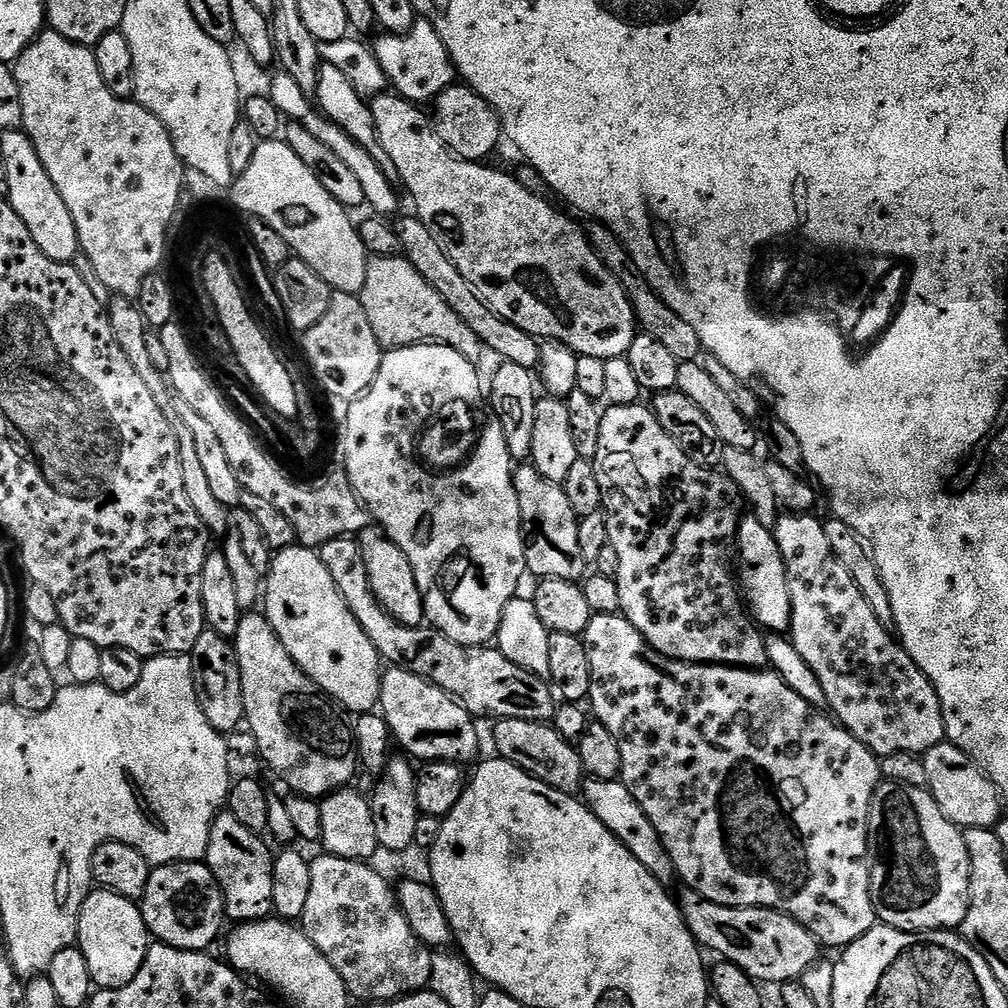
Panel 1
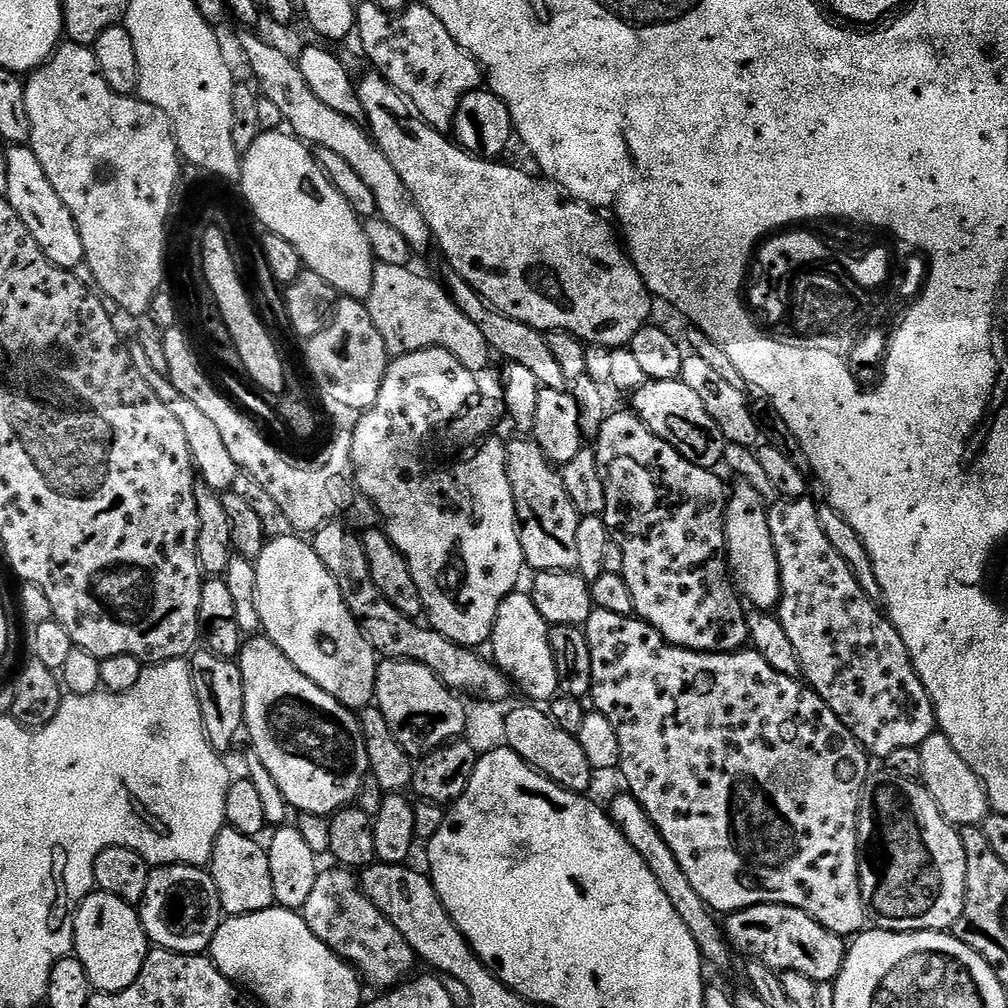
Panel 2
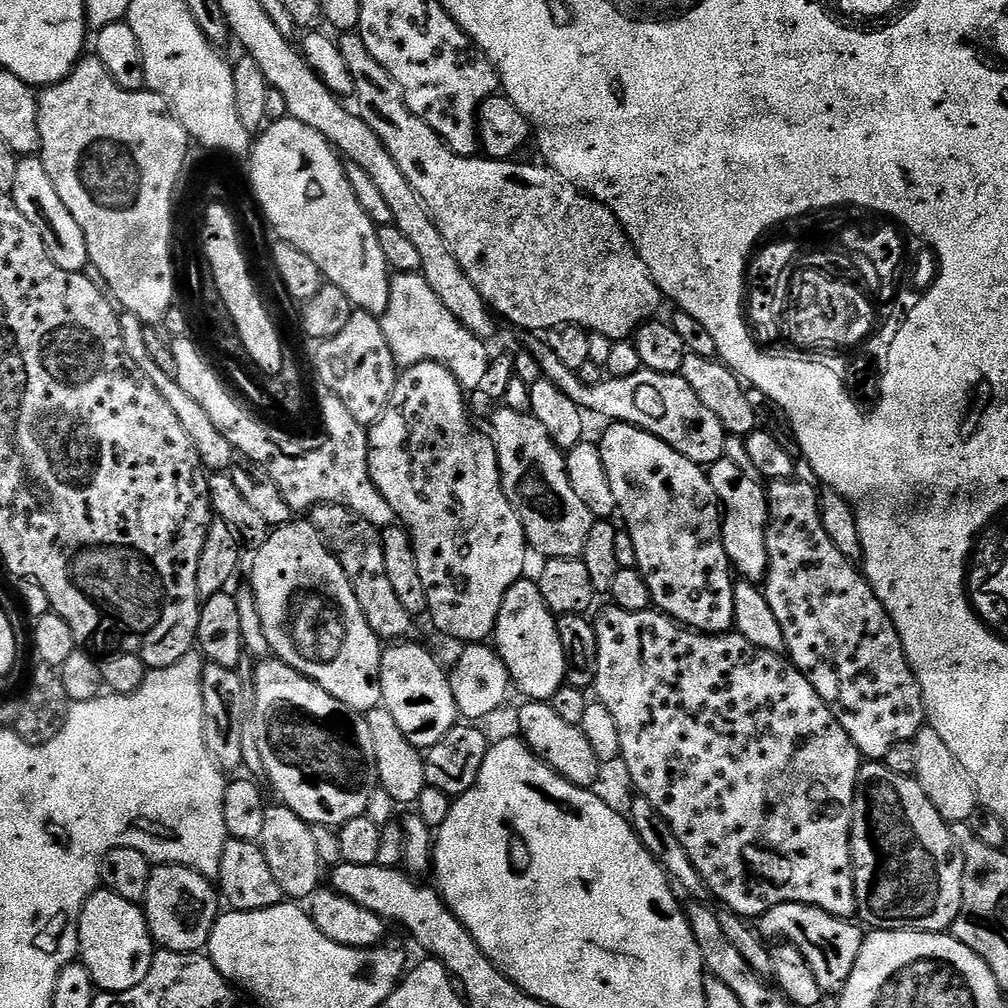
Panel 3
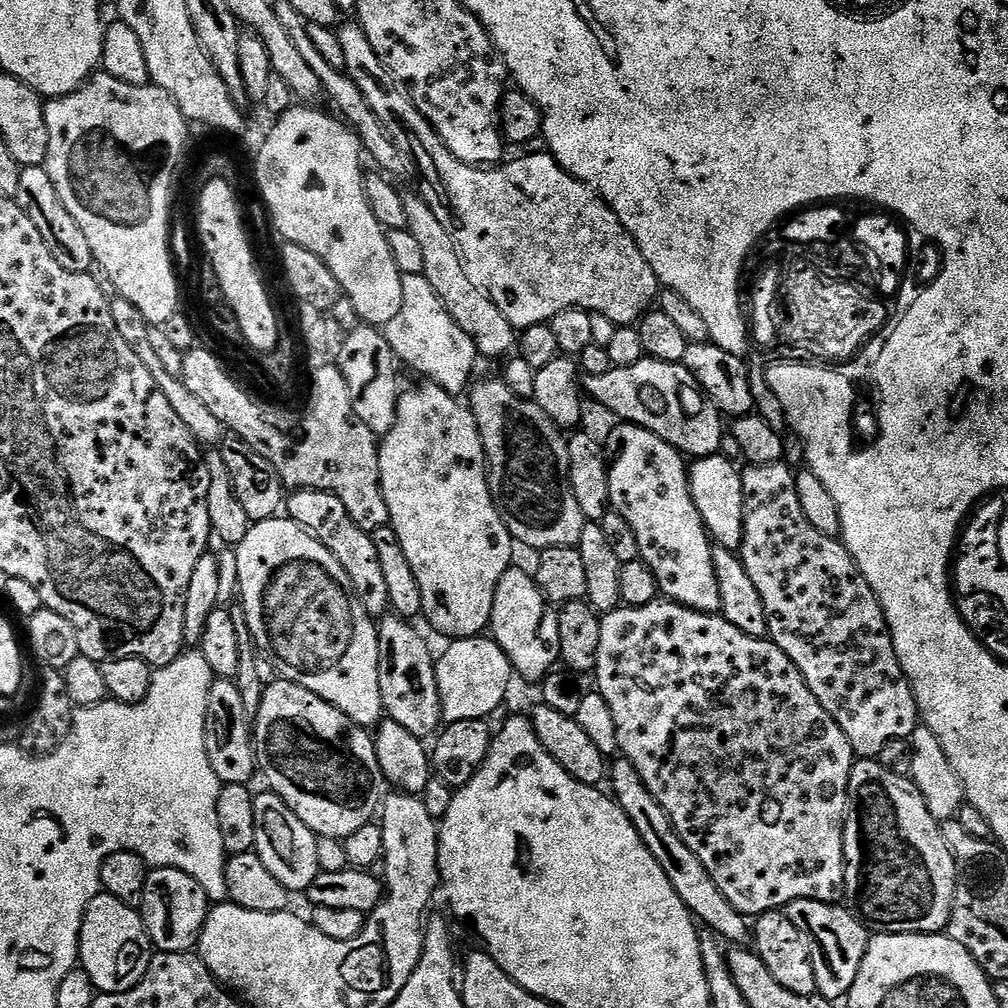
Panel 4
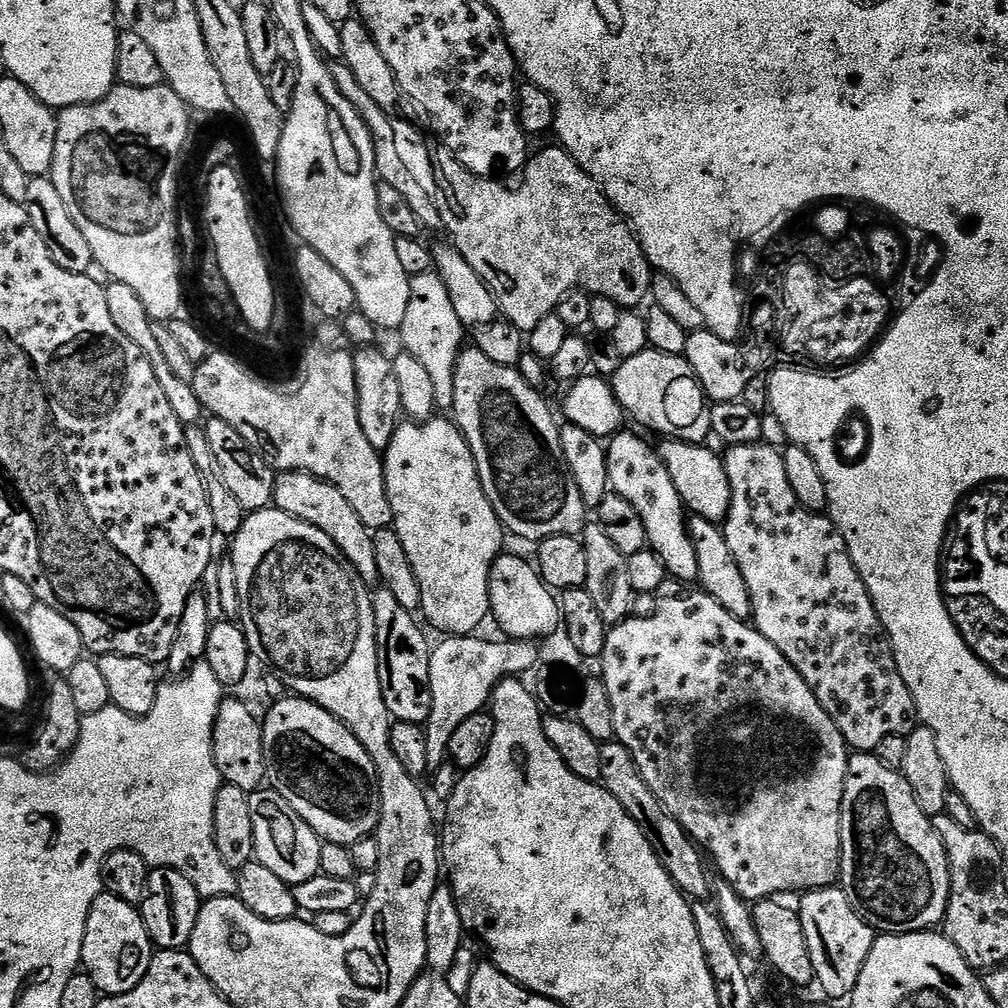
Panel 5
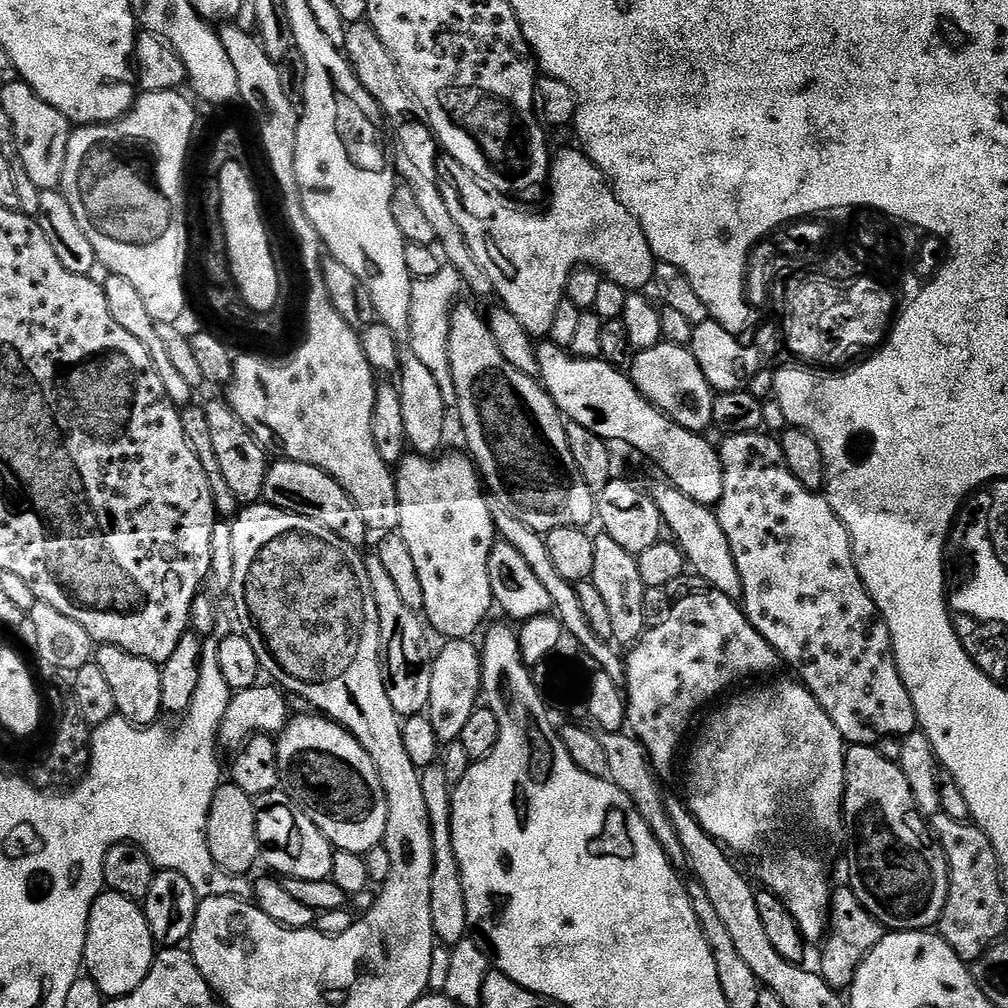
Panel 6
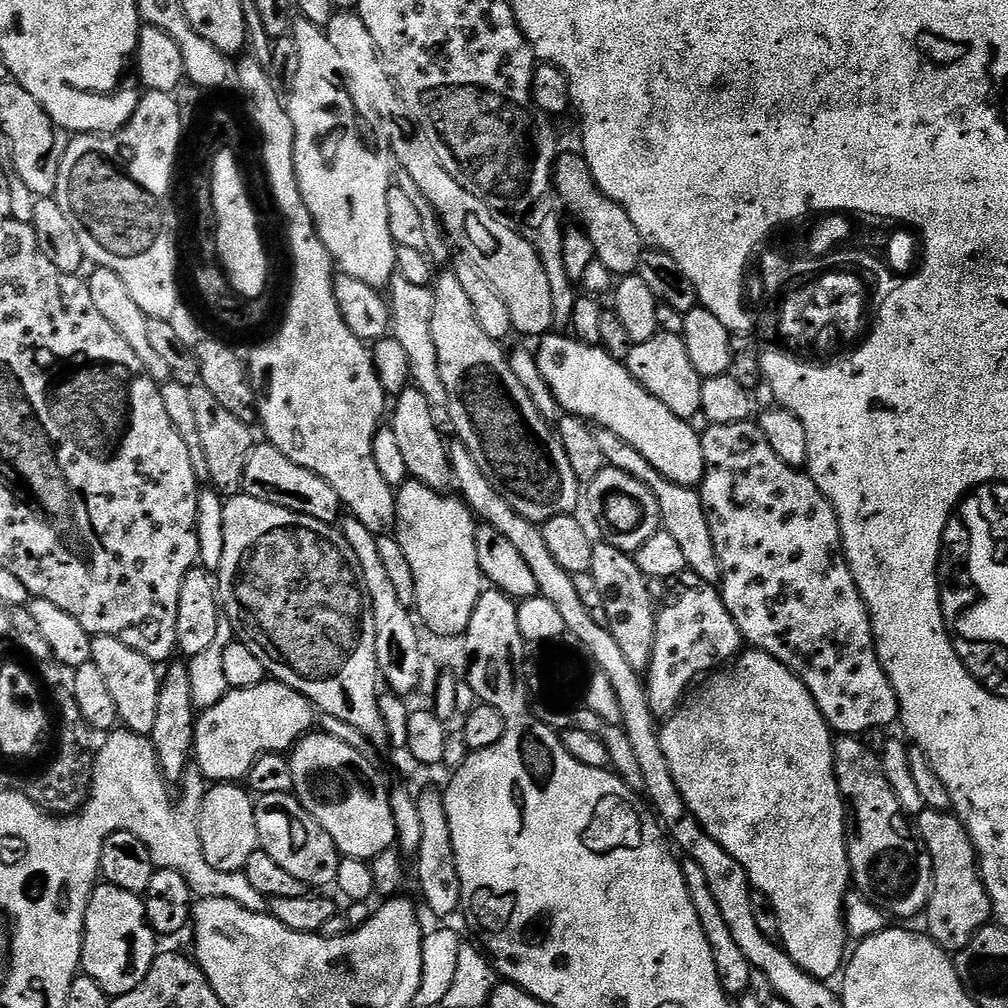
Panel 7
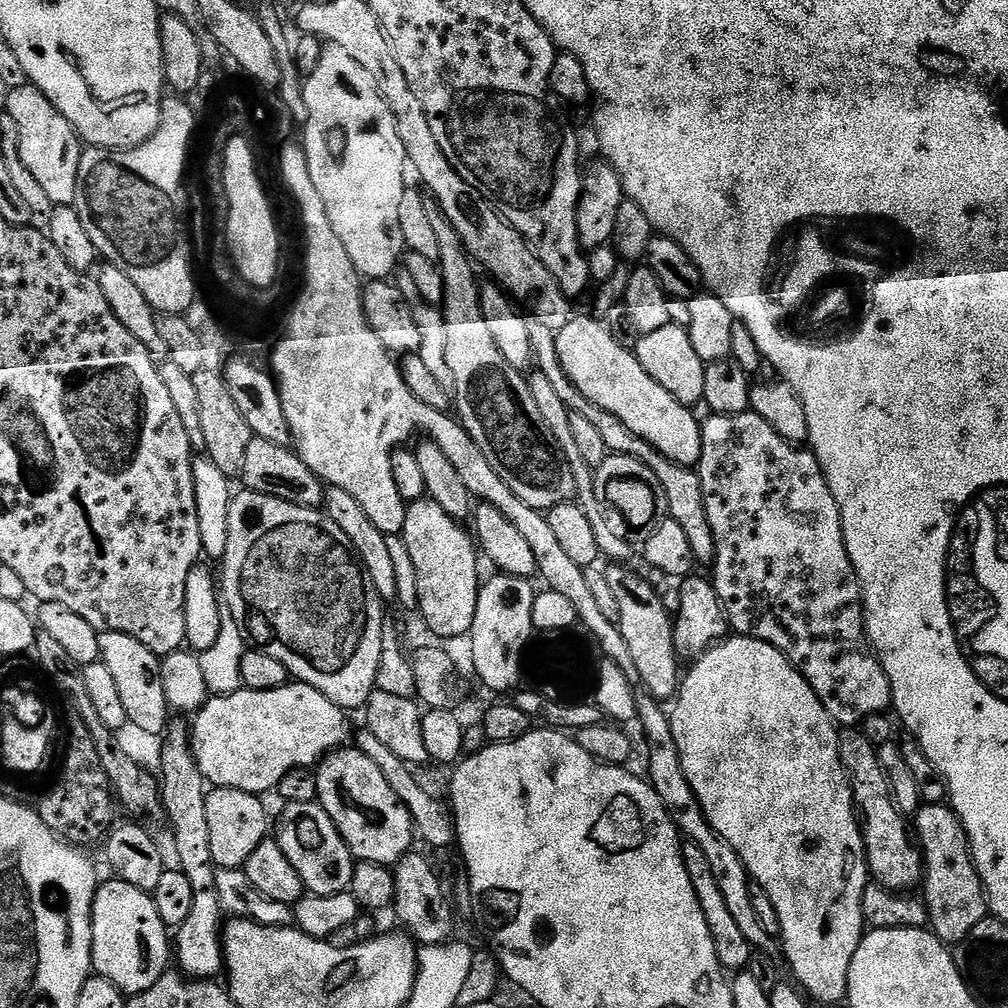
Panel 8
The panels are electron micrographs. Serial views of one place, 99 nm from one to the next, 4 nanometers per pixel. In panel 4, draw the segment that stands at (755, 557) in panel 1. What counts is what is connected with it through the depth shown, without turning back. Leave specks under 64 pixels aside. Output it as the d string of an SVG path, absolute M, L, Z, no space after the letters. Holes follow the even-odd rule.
M723 454L699 457L691 465L688 485L702 514L708 534L721 548L739 549L744 540L744 477L741 469Z

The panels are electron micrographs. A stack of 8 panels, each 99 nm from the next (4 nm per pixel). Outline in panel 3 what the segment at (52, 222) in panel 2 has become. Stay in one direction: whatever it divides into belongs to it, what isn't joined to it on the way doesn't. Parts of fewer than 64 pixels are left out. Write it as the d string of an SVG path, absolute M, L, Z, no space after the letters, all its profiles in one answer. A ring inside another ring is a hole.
M39 155L18 159L14 190L10 195L18 210L22 210L22 215L33 224L34 230L42 234L42 242L46 242L50 258L54 258L62 270L84 272L89 267L86 234L82 234L82 226L74 222L74 214L70 214L62 198L58 198L58 190L54 190L54 182L50 182L50 174L46 174L46 166L40 161Z

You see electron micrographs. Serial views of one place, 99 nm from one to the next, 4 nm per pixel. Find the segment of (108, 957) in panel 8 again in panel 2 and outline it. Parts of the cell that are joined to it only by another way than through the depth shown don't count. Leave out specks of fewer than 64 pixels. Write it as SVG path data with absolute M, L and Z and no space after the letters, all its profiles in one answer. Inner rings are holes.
M94 890L76 907L76 914L72 917L72 925L74 926L74 955L76 959L82 962L82 966L86 966L86 974L90 974L90 982L96 992L121 992L136 981L138 974L142 974L142 966L146 962L150 951L150 941L147 934L144 933L144 927L140 921L140 913L133 905L122 902L122 898L114 898L114 894L106 894L105 892Z

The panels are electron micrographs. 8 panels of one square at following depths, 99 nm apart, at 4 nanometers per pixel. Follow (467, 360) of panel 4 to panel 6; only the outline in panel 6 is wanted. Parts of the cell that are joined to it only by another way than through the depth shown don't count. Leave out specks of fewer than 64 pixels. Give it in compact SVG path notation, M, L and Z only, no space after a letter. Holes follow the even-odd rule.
M442 266L433 276L417 279L412 285L412 309L410 310L410 333L412 344L410 350L434 374L434 382L438 382L438 390L442 390L445 405L456 403L456 391L452 381L452 371L448 368L448 322L450 313L457 303L462 281L460 272L451 266Z

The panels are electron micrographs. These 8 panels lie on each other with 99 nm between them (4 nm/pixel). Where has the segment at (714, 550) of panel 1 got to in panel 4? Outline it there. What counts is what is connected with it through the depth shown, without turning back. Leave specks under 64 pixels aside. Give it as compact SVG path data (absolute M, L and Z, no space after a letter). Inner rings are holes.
M620 422L617 425L612 432L612 448L616 451L616 457L611 457L608 469L611 507L615 515L621 516L638 538L640 559L646 566L650 566L660 587L661 597L699 612L719 613L721 609L718 575L712 561L714 541L708 534L708 527L704 524L702 514L698 514L698 506L694 506L694 498L688 485L690 468L685 457L674 446L658 438L658 434L642 426L627 422Z

